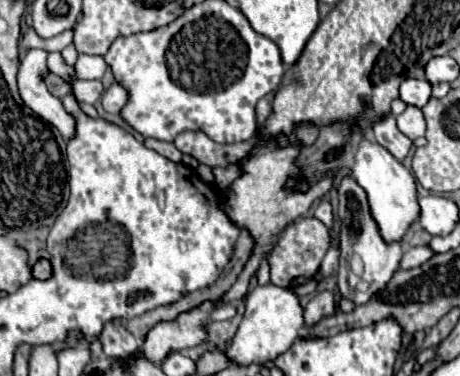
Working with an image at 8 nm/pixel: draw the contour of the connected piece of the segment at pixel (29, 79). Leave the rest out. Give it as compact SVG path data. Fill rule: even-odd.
M31 48L27 54L23 54L19 62L19 74L17 74L17 84L19 84L19 94L23 102L43 120L53 124L65 140L71 140L77 134L77 120L65 112L63 100L53 96L47 88L45 78L49 76L49 68L45 64L49 52Z

